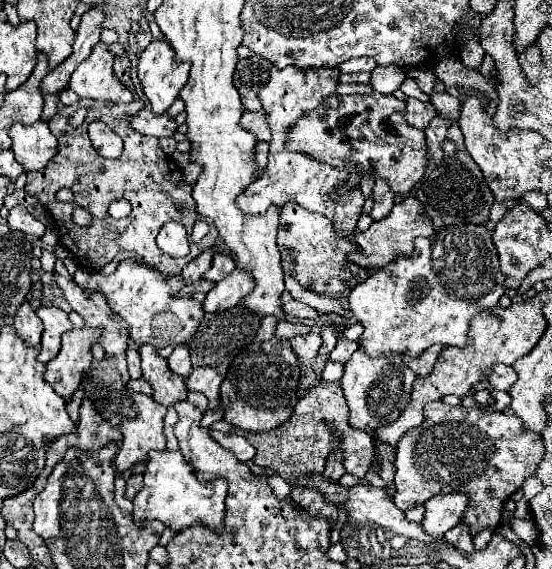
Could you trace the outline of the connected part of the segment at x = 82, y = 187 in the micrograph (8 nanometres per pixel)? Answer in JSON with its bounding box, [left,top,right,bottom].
[25,55,219,275]

